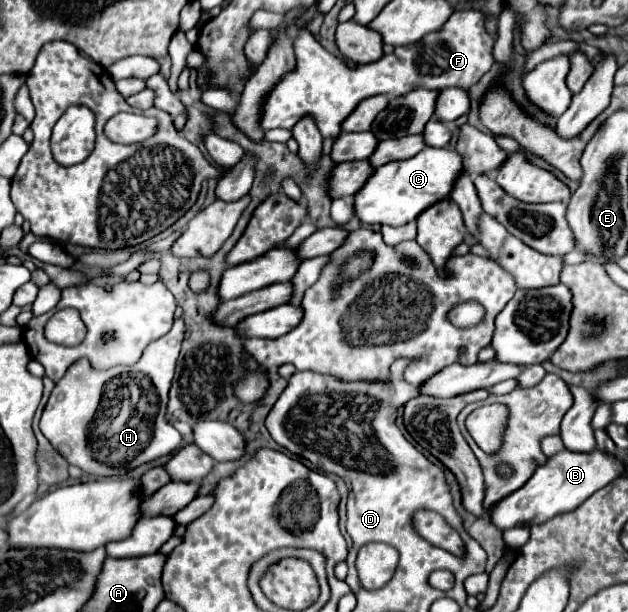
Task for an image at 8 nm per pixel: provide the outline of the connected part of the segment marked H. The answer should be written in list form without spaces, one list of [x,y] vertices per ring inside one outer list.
[[[182,318],[174,322],[172,330],[162,338],[154,340],[142,354],[142,358],[132,366],[114,366],[108,370],[96,370],[86,358],[76,360],[68,372],[56,382],[48,404],[40,418],[40,430],[50,440],[50,444],[64,456],[68,464],[78,466],[82,472],[110,478],[110,476],[124,476],[126,472],[156,460],[160,456],[168,456],[180,448],[182,436],[174,430],[164,414],[168,402],[168,390],[174,376],[176,358],[180,352],[180,344],[184,340],[184,322]]]

